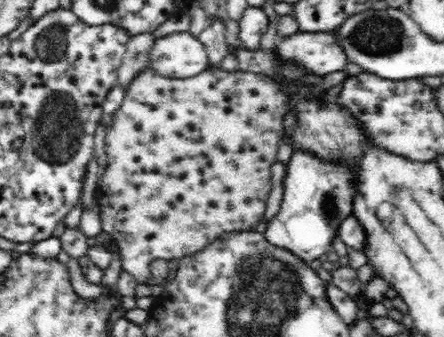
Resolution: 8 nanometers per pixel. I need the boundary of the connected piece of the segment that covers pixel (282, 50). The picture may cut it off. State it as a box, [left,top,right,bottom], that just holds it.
[277,32,349,75]

